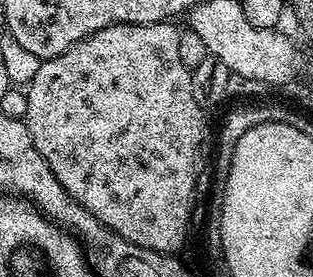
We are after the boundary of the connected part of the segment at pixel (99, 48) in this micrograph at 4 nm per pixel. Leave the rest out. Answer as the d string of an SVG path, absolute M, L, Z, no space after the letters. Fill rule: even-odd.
M171 21L155 22L154 24L130 24L115 22L113 26L102 28L93 34L87 34L78 44L66 48L53 58L43 59L32 81L26 86L28 103L24 106L22 117L28 123L30 140L34 140L34 148L50 166L50 172L66 188L66 192L78 204L82 204L102 224L106 224L118 236L138 244L142 248L157 250L160 254L180 252L184 241L188 238L188 225L192 222L192 205L196 202L196 161L200 158L200 145L204 142L205 107L194 100L192 87L192 71L189 66L182 64L182 56L178 56L178 36L180 30L172 27Z

